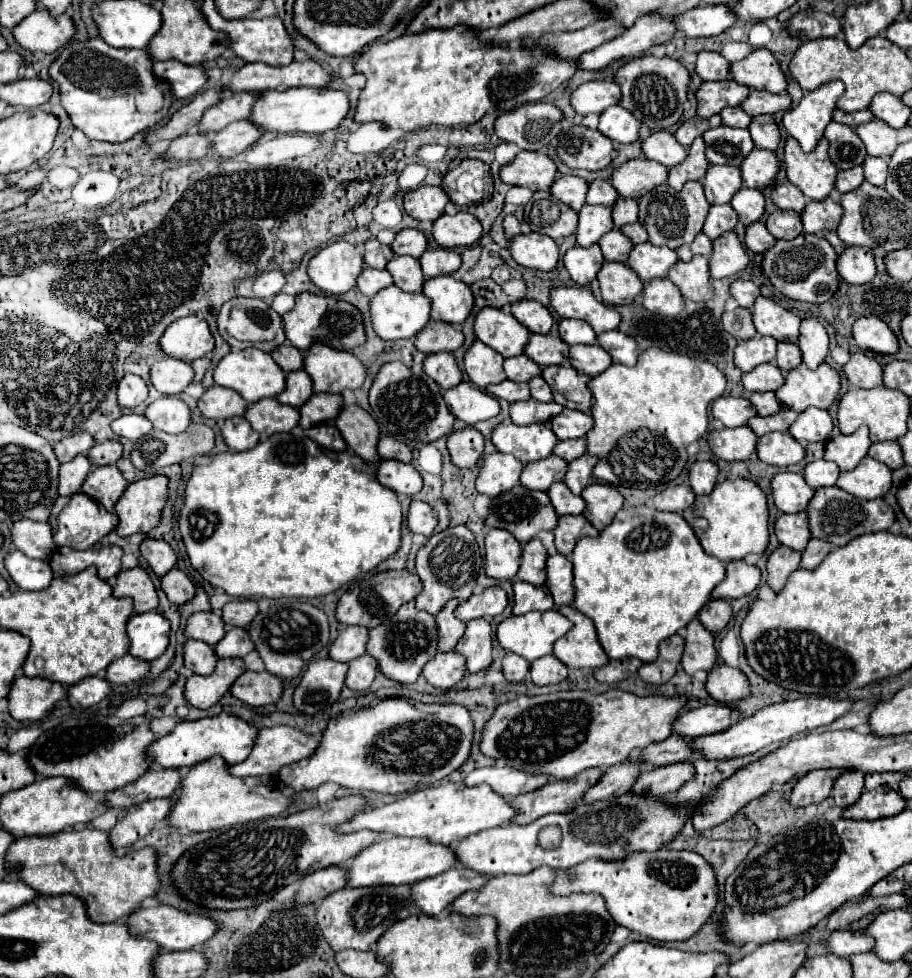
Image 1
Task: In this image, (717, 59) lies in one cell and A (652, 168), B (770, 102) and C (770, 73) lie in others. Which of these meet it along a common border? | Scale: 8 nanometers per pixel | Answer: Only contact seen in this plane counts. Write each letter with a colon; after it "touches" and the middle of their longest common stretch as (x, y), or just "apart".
A: apart
B: apart
C: touches (730, 70)

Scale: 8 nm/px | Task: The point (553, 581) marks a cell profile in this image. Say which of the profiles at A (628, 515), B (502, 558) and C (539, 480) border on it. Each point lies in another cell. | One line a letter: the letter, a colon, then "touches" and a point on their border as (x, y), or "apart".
A: touches (572, 580)
B: apart
C: apart

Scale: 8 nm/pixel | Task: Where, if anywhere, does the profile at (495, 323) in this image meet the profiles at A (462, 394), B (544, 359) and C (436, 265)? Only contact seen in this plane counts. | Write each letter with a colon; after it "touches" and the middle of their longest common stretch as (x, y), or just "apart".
A: apart
B: touches (526, 343)
C: apart

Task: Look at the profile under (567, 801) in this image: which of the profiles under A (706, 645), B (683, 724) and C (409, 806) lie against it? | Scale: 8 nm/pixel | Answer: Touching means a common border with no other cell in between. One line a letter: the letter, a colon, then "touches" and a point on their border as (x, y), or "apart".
A: apart
B: apart
C: touches (514, 809)

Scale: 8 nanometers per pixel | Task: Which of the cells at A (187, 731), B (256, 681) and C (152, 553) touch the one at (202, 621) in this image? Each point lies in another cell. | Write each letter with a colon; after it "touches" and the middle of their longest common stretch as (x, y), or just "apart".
A: apart
B: apart
C: apart

